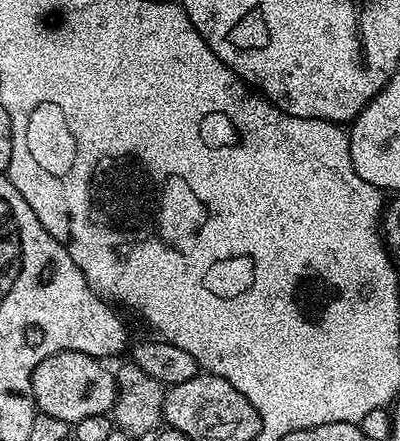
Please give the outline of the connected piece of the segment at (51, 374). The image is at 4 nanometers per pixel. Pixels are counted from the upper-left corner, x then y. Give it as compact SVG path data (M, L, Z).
M55 352L55 356L47 356L33 370L33 399L38 411L44 417L63 420L72 424L79 420L87 420L87 416L109 414L117 399L117 379L112 369L108 370L106 363L99 358L92 358L83 352Z

